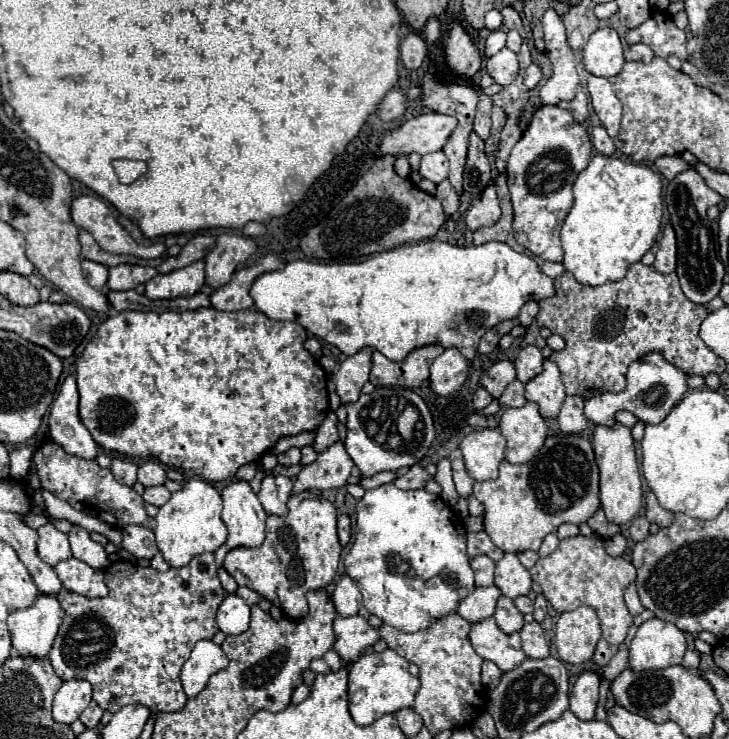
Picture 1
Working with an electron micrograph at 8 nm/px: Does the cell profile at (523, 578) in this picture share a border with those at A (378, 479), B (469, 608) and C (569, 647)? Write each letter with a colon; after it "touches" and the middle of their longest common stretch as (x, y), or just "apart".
A: apart
B: touches (498, 588)
C: apart

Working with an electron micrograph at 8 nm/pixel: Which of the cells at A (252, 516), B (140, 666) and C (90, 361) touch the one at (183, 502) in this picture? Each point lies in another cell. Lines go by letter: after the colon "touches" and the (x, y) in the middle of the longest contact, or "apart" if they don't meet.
A: touches (223, 523)
B: touches (191, 559)
C: touches (203, 478)

